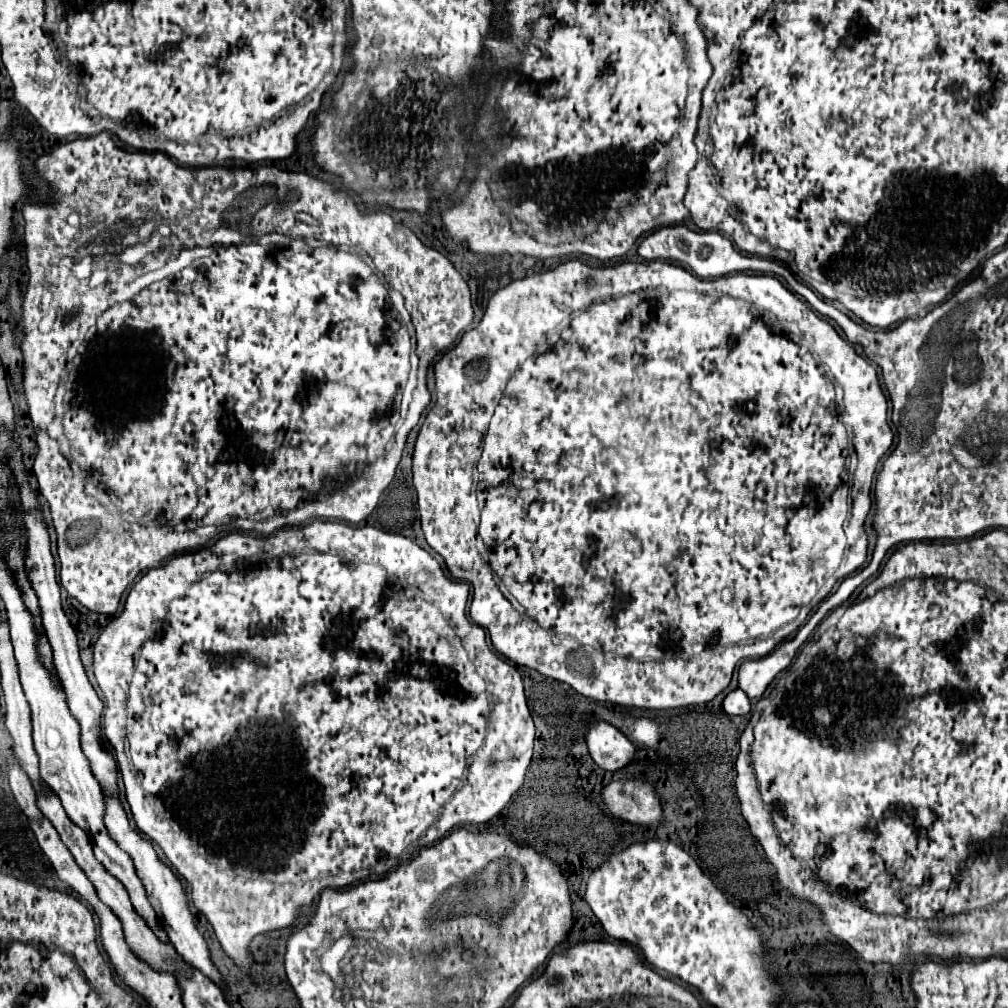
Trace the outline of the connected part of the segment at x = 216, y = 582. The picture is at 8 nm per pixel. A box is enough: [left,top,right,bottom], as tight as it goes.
[93,520,535,968]

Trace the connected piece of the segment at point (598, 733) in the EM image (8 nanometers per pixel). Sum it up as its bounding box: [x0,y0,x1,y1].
[585,722,635,770]

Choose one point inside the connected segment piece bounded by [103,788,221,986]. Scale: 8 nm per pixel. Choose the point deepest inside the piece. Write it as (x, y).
(164, 891)

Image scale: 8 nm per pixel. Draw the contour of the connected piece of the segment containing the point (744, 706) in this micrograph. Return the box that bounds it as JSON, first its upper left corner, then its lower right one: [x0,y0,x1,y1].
[723,688,751,714]

